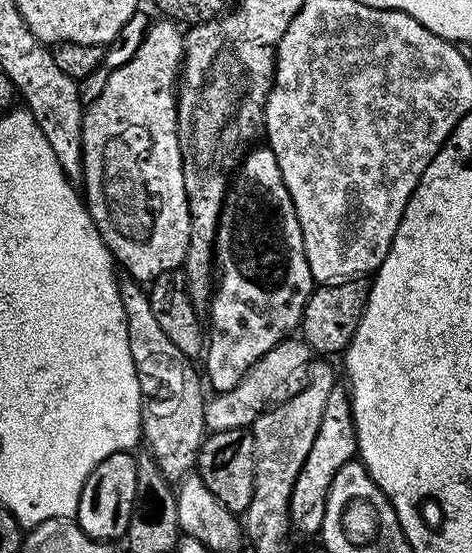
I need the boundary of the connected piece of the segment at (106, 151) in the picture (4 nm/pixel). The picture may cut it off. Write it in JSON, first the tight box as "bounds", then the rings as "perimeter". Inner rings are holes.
{"bounds":[82,18,190,282],"perimeter":[[[160,18],[157,24],[148,28],[144,41],[129,55],[128,60],[118,70],[108,73],[106,90],[102,90],[101,96],[93,104],[87,105],[84,110],[82,122],[82,162],[84,163],[84,179],[82,181],[82,199],[88,205],[88,213],[98,230],[98,234],[104,239],[108,251],[118,261],[119,267],[124,268],[129,277],[137,282],[150,282],[158,278],[158,274],[166,274],[170,270],[180,268],[186,258],[186,250],[190,246],[190,210],[186,198],[186,182],[182,178],[182,150],[178,146],[178,122],[176,121],[176,90],[178,77],[184,62],[184,32],[173,21]]]}

